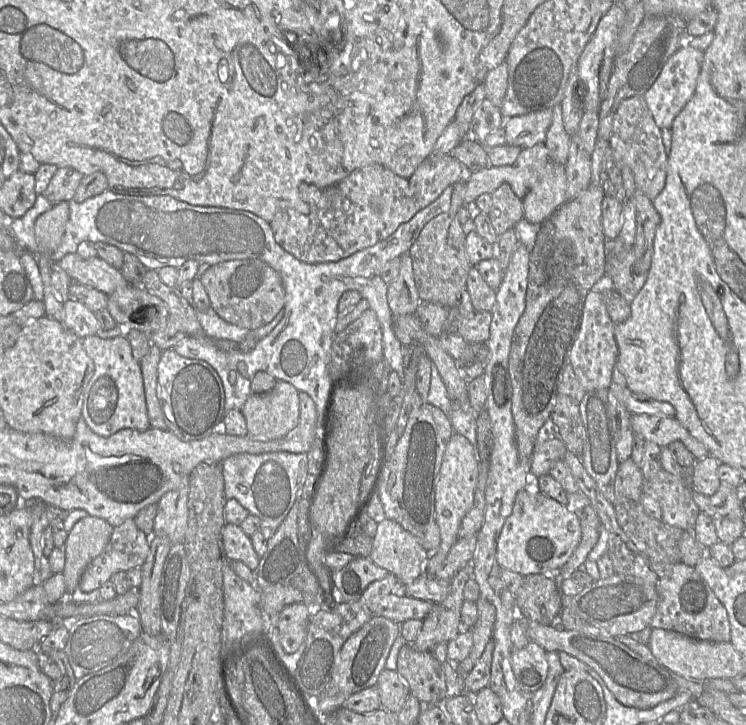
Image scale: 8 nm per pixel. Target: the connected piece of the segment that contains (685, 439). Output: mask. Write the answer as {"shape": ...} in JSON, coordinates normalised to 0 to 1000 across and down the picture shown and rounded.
{"shape":[[[846,571],[845,585],[850,597],[859,599],[866,608],[877,610],[885,617],[893,617],[902,608],[913,608],[933,634],[950,628],[948,618],[905,575]]]}

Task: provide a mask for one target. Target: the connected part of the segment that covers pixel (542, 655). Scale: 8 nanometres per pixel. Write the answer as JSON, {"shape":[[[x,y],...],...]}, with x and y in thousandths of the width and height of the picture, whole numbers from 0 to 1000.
{"shape":[[[709,884],[700,895],[686,897],[685,919],[697,949],[716,956],[727,948],[733,935],[732,898],[720,887]]]}

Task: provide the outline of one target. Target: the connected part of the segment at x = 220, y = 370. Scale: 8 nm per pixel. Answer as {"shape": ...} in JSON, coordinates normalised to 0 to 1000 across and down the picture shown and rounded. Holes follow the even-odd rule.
{"shape":[[[607,255],[601,257],[583,277],[560,291],[548,305],[539,308],[527,323],[497,341],[492,341],[450,361],[414,364],[382,346],[370,334],[362,309],[338,292],[299,286],[263,284],[224,269],[178,270],[143,262],[110,280],[105,280],[99,274],[91,277],[94,298],[83,334],[70,352],[70,363],[75,366],[76,360],[87,352],[102,349],[105,338],[110,332],[149,337],[165,348],[208,357],[221,368],[241,370],[248,361],[255,359],[264,360],[267,364],[280,364],[282,367],[302,360],[328,357],[347,357],[358,363],[377,382],[382,401],[382,433],[375,446],[361,462],[347,469],[339,483],[331,487],[323,486],[319,480],[299,484],[291,480],[286,474],[284,466],[280,465],[248,465],[233,476],[231,481],[241,491],[272,497],[287,508],[300,532],[302,571],[311,564],[319,564],[324,568],[327,556],[338,543],[336,527],[346,512],[358,513],[371,524],[379,524],[391,530],[401,541],[412,542],[424,559],[425,579],[422,599],[426,603],[433,570],[438,572],[438,564],[445,549],[446,535],[442,532],[444,521],[440,514],[440,502],[442,499],[446,466],[450,462],[449,448],[454,436],[453,418],[461,403],[466,400],[480,401],[485,411],[492,414],[495,425],[504,432],[512,455],[515,492],[523,508],[532,513],[540,530],[539,473],[532,468],[525,452],[527,434],[519,417],[520,392],[511,382],[512,371],[521,359],[547,349],[567,313],[582,299],[602,290],[606,266]],[[322,499],[330,502],[331,517],[324,517],[320,513],[319,502]]]}

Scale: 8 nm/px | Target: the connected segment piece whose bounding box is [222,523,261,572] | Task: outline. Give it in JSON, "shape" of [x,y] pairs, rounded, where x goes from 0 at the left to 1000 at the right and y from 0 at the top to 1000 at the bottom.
{"shape":[[[303,721],[298,730],[298,745],[306,772],[323,774],[338,788],[343,788],[350,768],[339,756],[336,741],[322,724]]]}

